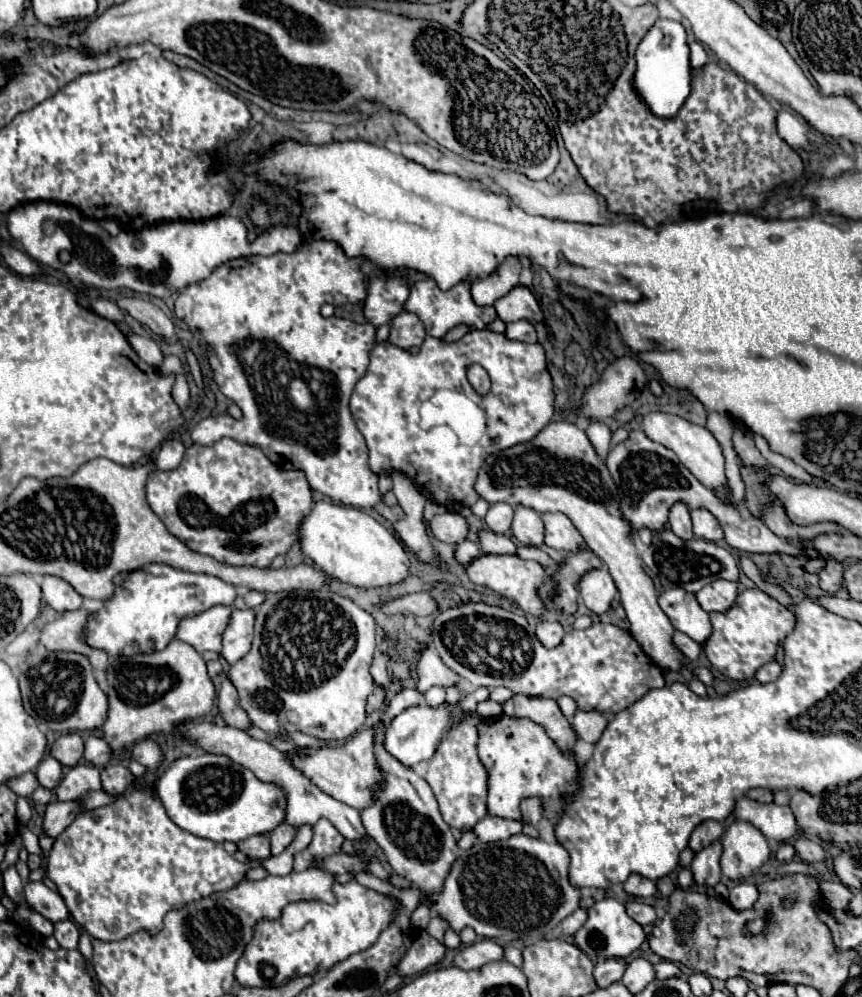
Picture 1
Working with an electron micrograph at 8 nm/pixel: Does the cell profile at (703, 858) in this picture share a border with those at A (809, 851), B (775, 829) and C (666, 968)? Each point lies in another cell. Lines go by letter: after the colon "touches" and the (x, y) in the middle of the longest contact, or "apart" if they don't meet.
A: apart
B: apart
C: apart

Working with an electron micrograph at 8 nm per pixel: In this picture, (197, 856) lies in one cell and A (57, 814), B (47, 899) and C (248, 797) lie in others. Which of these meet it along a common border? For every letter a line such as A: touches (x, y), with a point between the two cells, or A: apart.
A: touches (69, 824)
B: touches (64, 904)
C: touches (177, 824)

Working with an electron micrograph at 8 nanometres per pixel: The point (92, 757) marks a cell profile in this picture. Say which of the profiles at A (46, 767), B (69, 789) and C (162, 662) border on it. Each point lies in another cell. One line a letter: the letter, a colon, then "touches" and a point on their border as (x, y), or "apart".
A: apart
B: touches (91, 764)
C: touches (109, 747)

